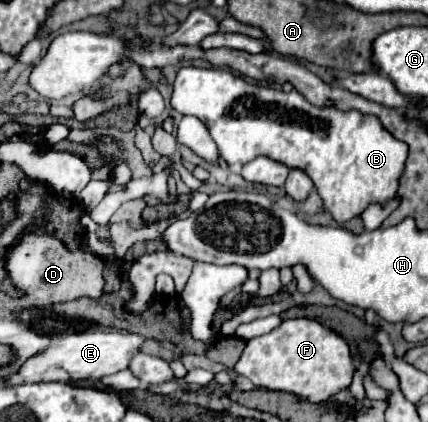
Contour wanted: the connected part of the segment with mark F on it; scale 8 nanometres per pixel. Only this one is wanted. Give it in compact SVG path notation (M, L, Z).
M310 318L284 320L272 332L252 338L236 364L236 374L250 378L258 388L290 392L314 404L322 404L346 390L352 382L352 372L354 364L348 344Z

